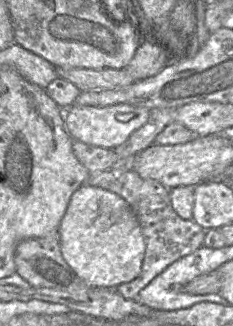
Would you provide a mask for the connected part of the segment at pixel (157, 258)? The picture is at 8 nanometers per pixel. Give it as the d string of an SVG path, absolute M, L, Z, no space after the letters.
M135 170L89 172L85 184L114 192L133 210L145 239L141 272L134 280L118 285L115 290L125 299L134 300L149 282L176 260L203 246L206 230L196 222L182 219L173 209L167 187L152 179L142 178Z

